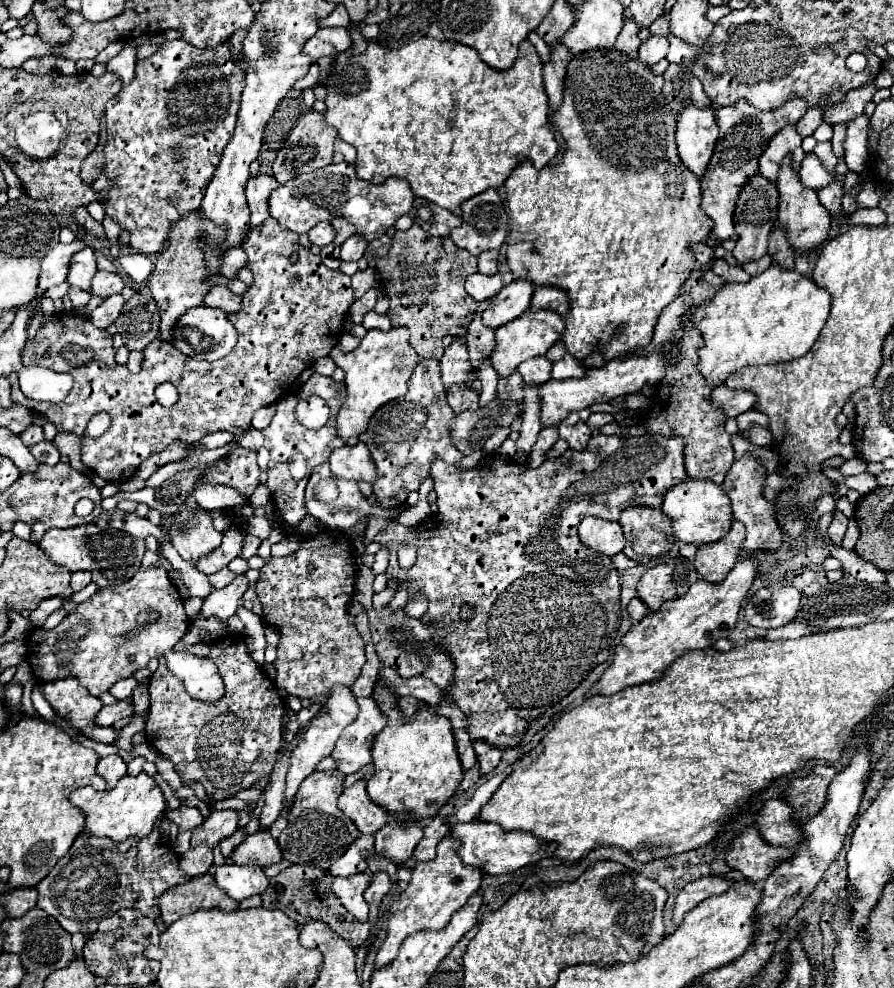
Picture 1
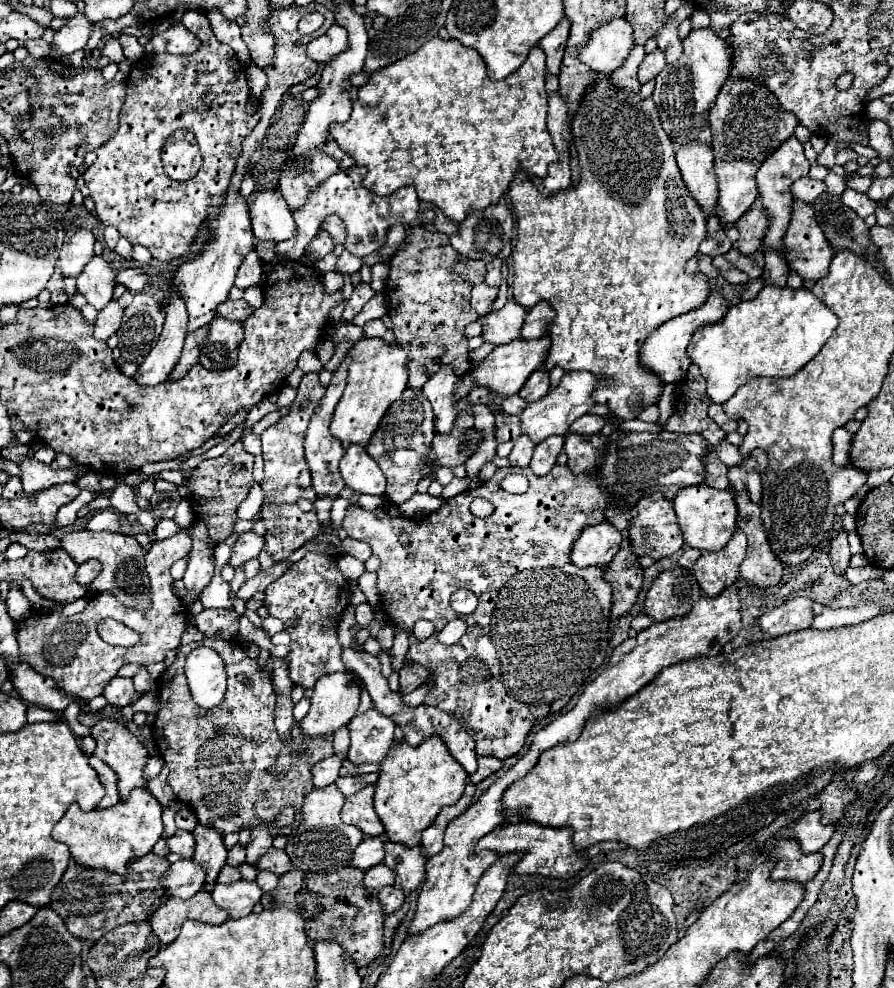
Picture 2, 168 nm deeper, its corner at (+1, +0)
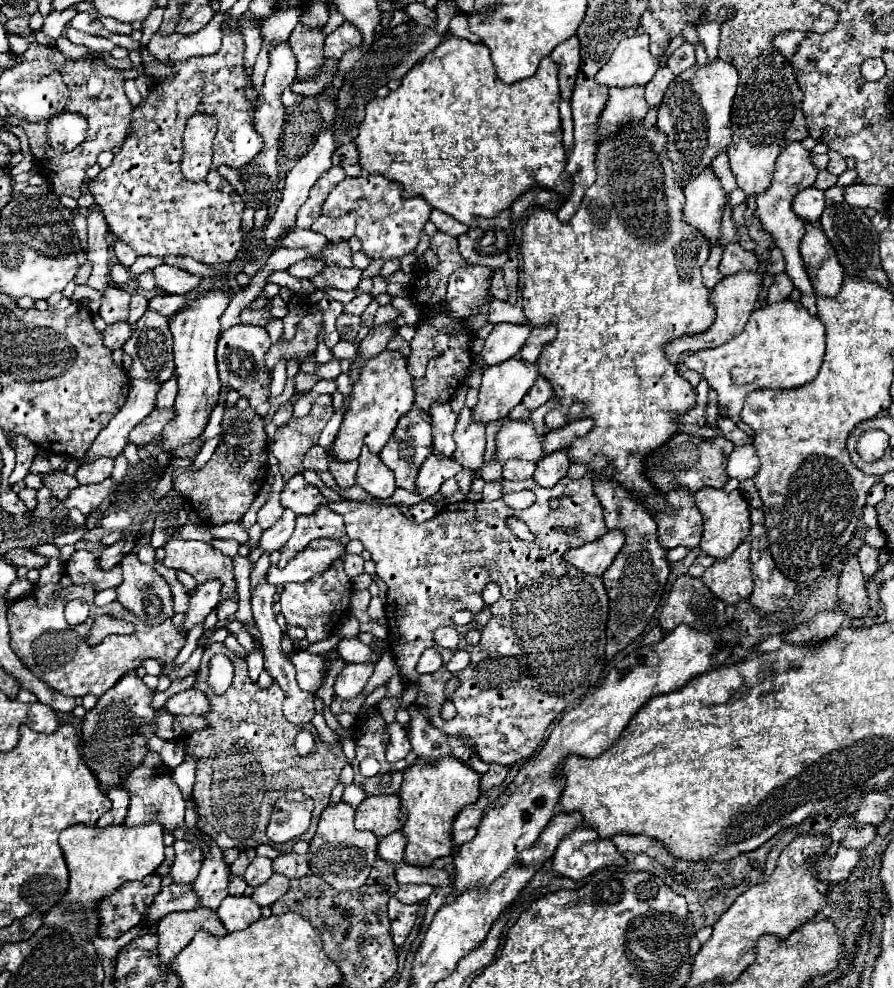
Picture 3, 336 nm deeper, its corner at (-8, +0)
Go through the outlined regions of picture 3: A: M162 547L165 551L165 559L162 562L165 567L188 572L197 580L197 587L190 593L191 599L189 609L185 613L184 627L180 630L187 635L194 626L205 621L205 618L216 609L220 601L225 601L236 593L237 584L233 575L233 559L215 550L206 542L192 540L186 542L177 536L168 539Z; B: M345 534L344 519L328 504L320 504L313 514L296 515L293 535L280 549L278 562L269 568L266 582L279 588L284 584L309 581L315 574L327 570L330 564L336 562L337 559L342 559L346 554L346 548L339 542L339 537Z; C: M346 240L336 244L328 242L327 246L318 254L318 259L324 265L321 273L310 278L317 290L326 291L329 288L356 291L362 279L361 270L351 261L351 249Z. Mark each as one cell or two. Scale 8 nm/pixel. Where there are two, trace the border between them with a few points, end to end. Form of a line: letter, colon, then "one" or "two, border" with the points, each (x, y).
A: two, border (198, 585), (209, 577), (215, 577), (221, 583), (221, 600)
B: two, border (338, 538), (320, 537), (313, 539), (282, 567), (274, 564)
C: two, border (352, 266), (326, 265), (324, 267)

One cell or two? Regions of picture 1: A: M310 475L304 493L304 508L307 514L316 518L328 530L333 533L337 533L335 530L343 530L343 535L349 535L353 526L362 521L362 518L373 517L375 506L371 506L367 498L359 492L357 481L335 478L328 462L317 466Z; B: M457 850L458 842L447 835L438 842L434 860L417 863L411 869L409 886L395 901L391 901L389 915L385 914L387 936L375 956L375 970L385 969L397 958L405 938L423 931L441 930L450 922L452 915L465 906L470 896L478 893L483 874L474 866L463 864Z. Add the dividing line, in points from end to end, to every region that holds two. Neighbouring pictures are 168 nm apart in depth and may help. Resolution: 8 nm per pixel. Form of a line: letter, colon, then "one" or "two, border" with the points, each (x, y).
A: one
B: one

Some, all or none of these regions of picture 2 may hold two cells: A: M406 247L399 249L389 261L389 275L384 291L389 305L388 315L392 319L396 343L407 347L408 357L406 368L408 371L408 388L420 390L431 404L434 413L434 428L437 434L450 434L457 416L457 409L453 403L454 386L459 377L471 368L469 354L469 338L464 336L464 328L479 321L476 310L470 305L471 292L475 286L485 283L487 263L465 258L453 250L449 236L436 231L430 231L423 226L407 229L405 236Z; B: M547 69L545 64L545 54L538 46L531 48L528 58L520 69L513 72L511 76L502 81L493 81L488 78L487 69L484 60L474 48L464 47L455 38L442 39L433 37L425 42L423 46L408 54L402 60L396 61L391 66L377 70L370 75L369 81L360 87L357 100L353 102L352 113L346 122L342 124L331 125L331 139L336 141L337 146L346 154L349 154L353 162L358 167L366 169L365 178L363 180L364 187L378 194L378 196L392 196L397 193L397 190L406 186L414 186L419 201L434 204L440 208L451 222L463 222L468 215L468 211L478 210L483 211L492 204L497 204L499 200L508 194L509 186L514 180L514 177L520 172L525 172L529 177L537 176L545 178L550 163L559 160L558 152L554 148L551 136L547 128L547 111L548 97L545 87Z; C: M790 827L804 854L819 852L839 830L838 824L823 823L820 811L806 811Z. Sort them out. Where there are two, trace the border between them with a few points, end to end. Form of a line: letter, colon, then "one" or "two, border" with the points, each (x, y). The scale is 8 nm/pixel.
A: two, border (459, 376), (452, 372), (449, 365), (444, 365), (423, 384), (421, 391)
B: one
C: one

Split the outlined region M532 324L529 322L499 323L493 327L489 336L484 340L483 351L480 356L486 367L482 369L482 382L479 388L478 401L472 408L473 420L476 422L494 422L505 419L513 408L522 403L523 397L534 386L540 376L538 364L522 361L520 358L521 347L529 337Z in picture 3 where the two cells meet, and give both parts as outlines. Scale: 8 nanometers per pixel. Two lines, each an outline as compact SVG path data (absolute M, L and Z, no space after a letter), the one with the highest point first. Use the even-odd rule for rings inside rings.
M529 322L495 325L489 336L484 339L485 346L480 354L485 365L494 366L520 355L521 347L525 345L531 329L532 324Z
M520 355L509 358L494 366L486 366L482 369L482 382L479 388L478 401L472 408L473 420L476 422L494 422L494 420L505 419L513 408L522 403L523 397L534 386L540 376L538 364L522 361Z

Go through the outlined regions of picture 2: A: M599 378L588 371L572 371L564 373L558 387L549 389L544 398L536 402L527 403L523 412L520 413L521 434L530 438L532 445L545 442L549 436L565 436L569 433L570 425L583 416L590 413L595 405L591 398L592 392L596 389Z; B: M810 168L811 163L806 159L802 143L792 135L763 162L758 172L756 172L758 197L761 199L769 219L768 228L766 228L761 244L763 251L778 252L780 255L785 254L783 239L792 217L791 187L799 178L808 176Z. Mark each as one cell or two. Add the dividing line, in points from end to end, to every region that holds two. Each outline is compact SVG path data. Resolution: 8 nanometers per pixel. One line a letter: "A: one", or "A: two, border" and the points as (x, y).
A: one
B: one

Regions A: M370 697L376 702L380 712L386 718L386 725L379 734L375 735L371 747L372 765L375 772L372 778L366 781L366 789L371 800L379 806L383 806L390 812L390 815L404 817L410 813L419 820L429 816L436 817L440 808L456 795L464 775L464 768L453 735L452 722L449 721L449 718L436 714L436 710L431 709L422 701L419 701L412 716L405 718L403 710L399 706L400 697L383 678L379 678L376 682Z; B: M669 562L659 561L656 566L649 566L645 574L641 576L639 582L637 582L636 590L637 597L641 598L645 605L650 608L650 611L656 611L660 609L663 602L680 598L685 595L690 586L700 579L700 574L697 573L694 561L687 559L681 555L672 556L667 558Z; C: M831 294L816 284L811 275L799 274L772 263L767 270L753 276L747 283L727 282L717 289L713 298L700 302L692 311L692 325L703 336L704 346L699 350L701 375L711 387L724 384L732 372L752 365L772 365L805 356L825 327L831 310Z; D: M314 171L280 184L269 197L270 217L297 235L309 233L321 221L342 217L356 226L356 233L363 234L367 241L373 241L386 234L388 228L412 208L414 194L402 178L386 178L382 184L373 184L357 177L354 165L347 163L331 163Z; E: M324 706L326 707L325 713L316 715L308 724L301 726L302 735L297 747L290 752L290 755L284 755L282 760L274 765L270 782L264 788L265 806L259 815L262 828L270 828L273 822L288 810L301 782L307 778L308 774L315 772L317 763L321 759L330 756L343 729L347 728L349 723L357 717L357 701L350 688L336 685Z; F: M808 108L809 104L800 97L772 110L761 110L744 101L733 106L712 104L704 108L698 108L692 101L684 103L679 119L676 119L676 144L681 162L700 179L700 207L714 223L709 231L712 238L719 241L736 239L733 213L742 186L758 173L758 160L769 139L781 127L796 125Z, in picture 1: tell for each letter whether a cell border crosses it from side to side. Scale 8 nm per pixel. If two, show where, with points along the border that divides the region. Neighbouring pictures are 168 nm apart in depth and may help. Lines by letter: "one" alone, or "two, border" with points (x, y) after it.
A: one
B: one
C: one
D: one
E: two, border (290, 755), (285, 769), (285, 784), (281, 799), (281, 804), (285, 810)
F: two, border (716, 107), (714, 114), (718, 126), (718, 136), (710, 159), (700, 179)

